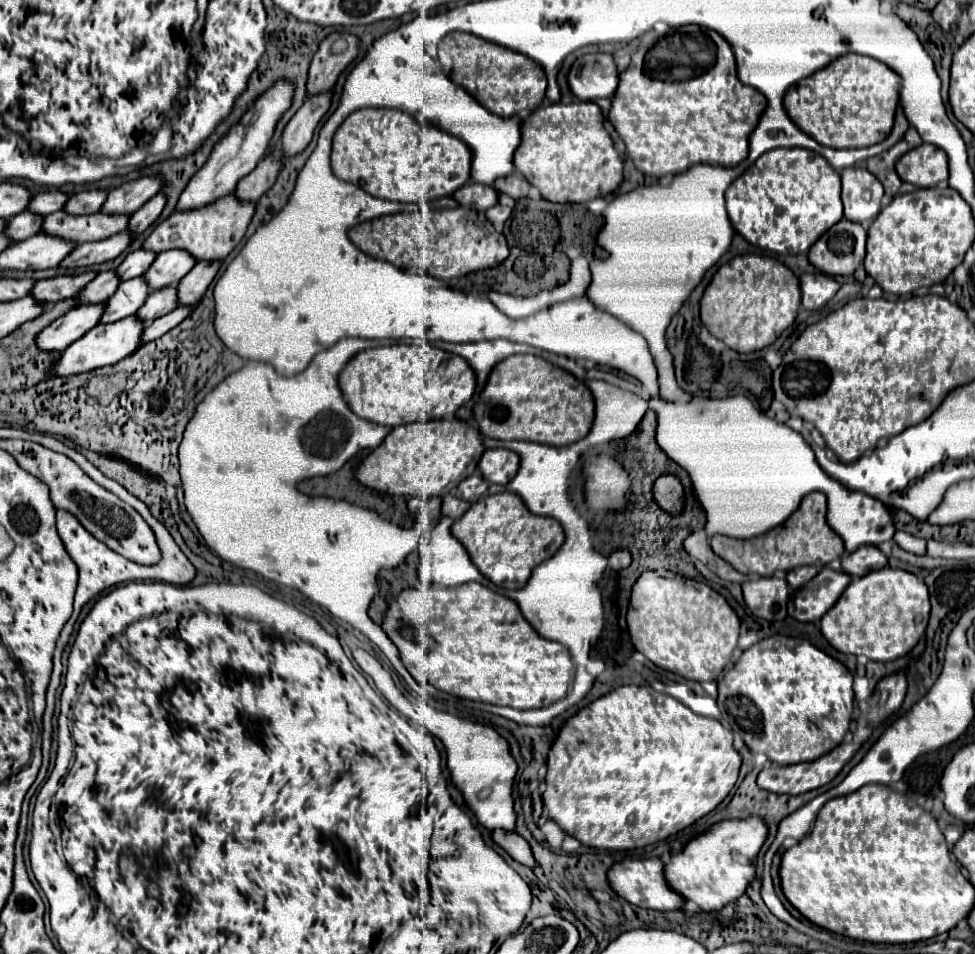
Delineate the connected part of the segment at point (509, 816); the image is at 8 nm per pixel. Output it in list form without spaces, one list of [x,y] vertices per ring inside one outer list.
[[[353,648],[353,658],[359,664],[359,668],[369,674],[375,682],[375,686],[381,690],[381,694],[407,718],[415,720],[417,724],[425,726],[433,736],[437,736],[445,750],[447,750],[447,768],[451,774],[453,784],[461,790],[467,806],[475,812],[481,826],[495,830],[515,830],[515,812],[513,812],[513,798],[511,798],[511,786],[513,778],[517,774],[517,764],[509,752],[509,744],[505,738],[501,738],[493,728],[475,724],[457,716],[451,716],[447,712],[439,712],[431,708],[429,704],[413,704],[409,702],[399,688],[395,686],[393,678],[383,670],[383,666],[365,650]]]

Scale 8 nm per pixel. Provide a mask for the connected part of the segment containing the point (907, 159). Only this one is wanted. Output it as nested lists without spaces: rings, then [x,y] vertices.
[[[921,144],[903,154],[895,164],[895,170],[903,182],[911,182],[919,188],[931,188],[949,178],[947,154],[933,144]]]

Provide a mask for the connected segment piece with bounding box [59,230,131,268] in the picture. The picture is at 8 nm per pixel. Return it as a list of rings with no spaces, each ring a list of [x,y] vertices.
[[[127,230],[123,234],[115,234],[115,238],[107,238],[107,242],[89,242],[87,246],[75,246],[75,250],[61,260],[59,268],[83,268],[109,262],[117,258],[131,244],[131,236]]]

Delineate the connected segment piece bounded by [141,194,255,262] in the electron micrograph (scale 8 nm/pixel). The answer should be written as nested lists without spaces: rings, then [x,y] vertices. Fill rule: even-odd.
[[[229,194],[227,198],[221,198],[215,206],[209,206],[207,210],[189,210],[187,214],[171,214],[147,236],[141,248],[155,254],[161,254],[171,248],[187,250],[195,258],[195,262],[223,260],[245,236],[253,214],[255,204],[243,206],[243,202],[235,202],[235,194]]]

